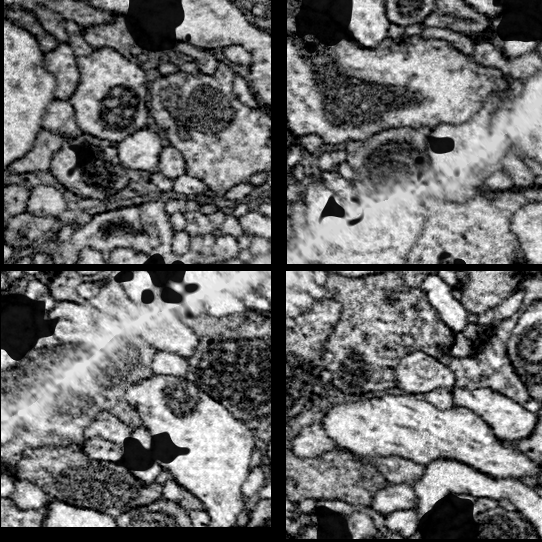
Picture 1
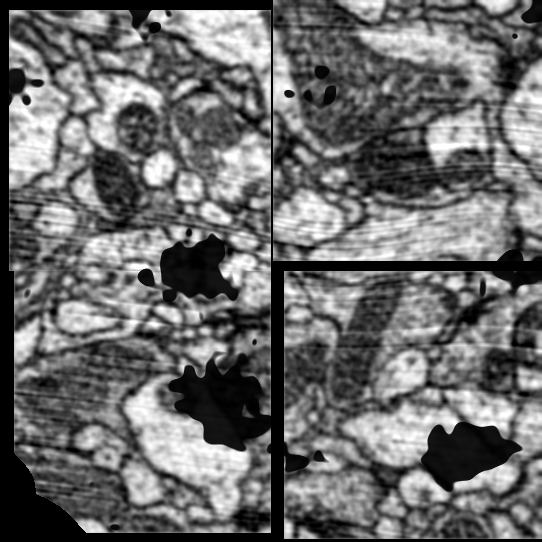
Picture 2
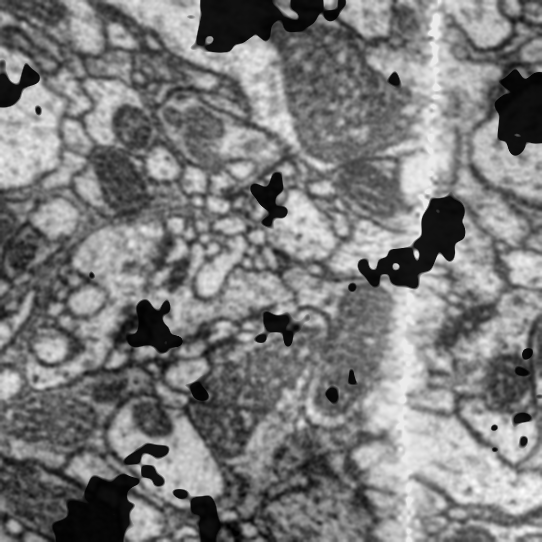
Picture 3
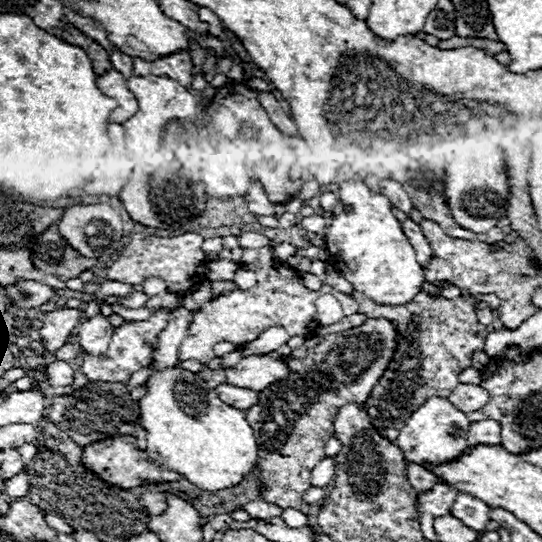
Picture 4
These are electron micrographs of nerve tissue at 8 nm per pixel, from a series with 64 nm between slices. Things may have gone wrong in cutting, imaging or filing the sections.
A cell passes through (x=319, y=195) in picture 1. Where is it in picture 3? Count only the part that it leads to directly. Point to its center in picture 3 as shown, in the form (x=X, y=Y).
(x=300, y=231)

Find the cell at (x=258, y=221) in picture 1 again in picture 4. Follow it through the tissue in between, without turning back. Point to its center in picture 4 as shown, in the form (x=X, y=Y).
(x=247, y=240)

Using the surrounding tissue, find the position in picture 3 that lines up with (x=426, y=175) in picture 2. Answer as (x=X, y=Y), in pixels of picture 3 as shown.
(x=400, y=201)

